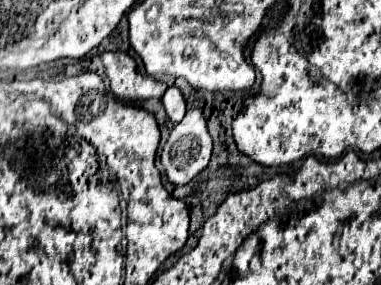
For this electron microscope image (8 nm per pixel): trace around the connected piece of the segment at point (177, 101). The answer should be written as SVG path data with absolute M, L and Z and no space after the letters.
M170 86L166 90L166 94L162 96L162 102L164 102L164 108L166 108L168 118L178 124L184 118L184 114L186 114L186 102L184 102L182 92L176 86Z

